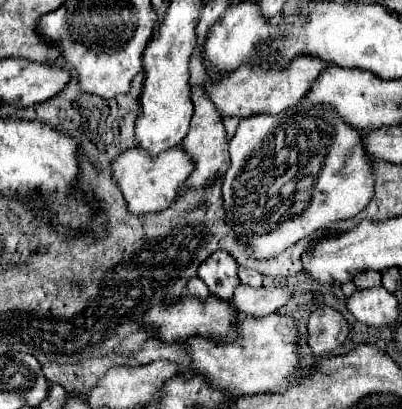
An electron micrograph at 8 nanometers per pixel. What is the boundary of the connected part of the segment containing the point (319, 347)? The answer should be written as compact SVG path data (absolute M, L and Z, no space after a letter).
M319 308L309 316L307 322L307 344L315 356L325 356L331 350L337 350L347 334L347 320L335 308Z

